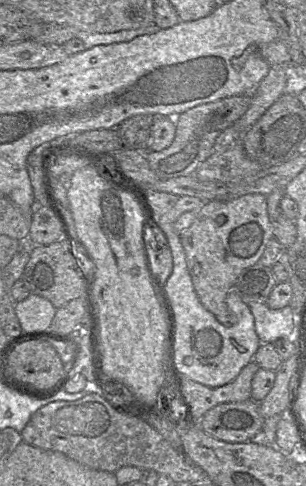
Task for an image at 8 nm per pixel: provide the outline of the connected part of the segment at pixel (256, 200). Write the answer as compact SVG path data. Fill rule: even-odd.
M248 194L229 201L212 200L204 202L200 209L188 212L195 212L195 219L189 228L180 233L180 240L194 290L203 307L222 325L230 327L236 323L236 318L227 307L226 296L239 275L259 262L267 244L274 238L267 212L266 196Z

